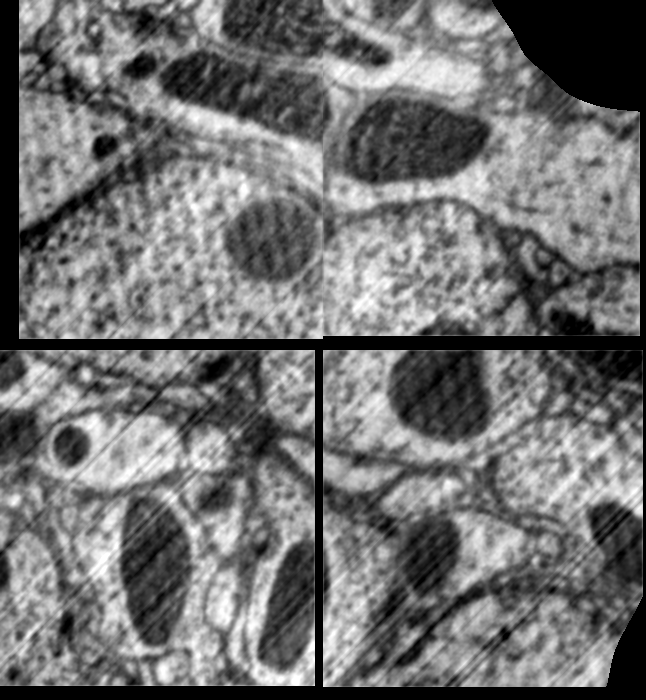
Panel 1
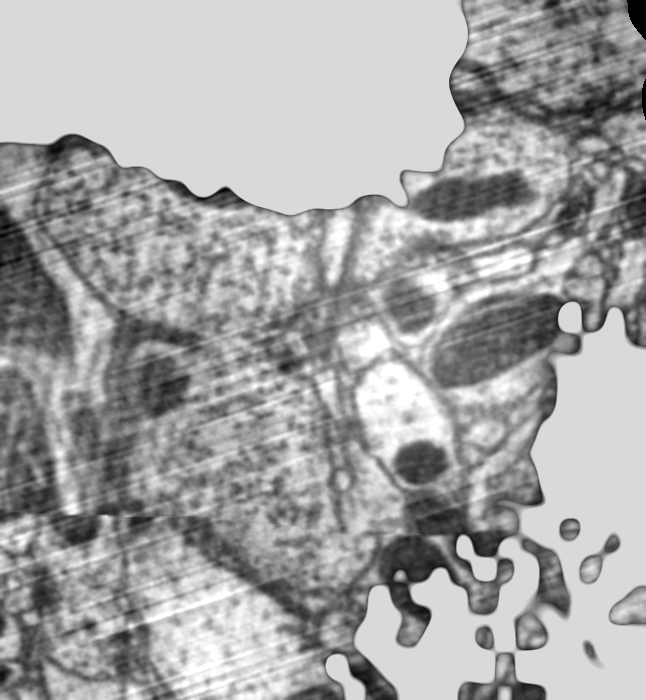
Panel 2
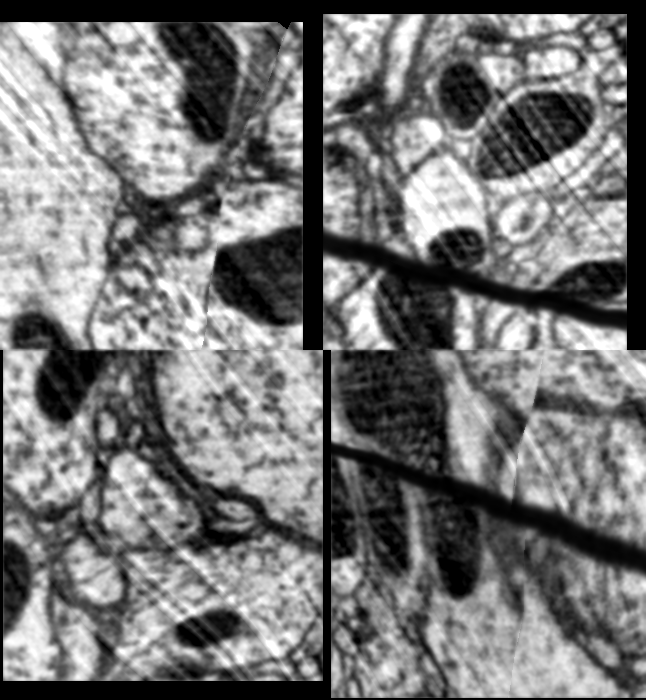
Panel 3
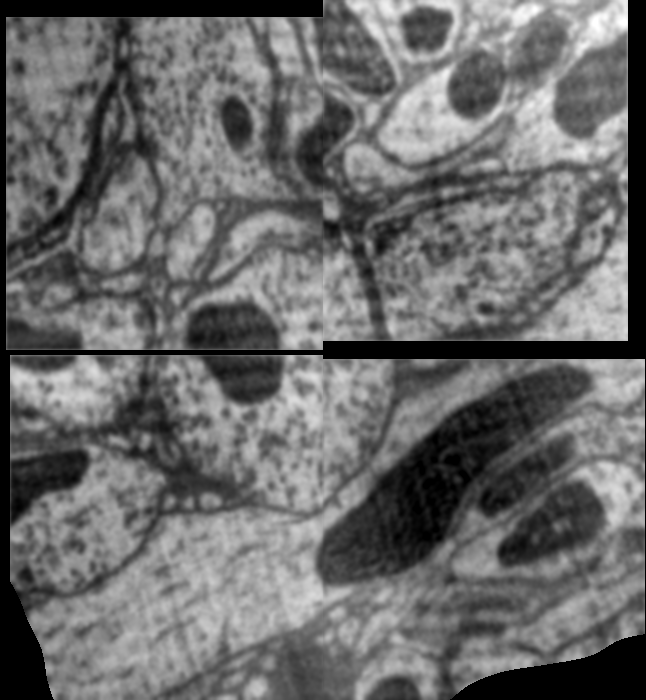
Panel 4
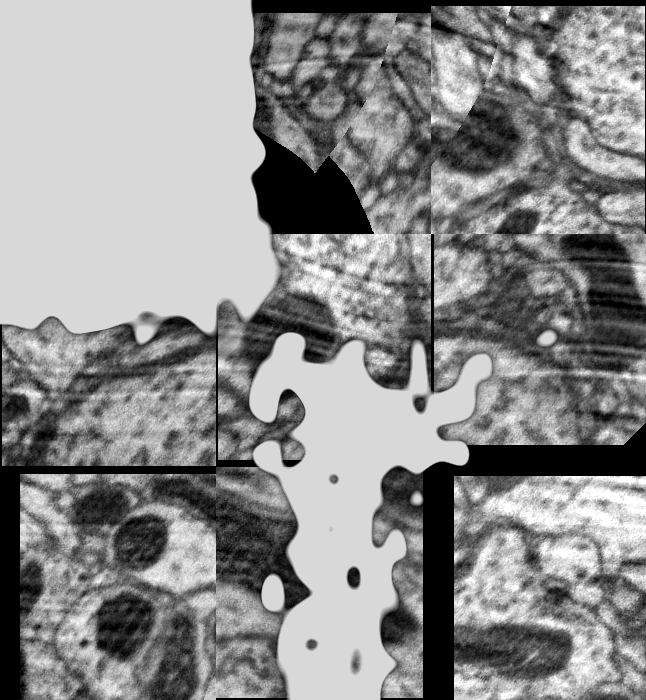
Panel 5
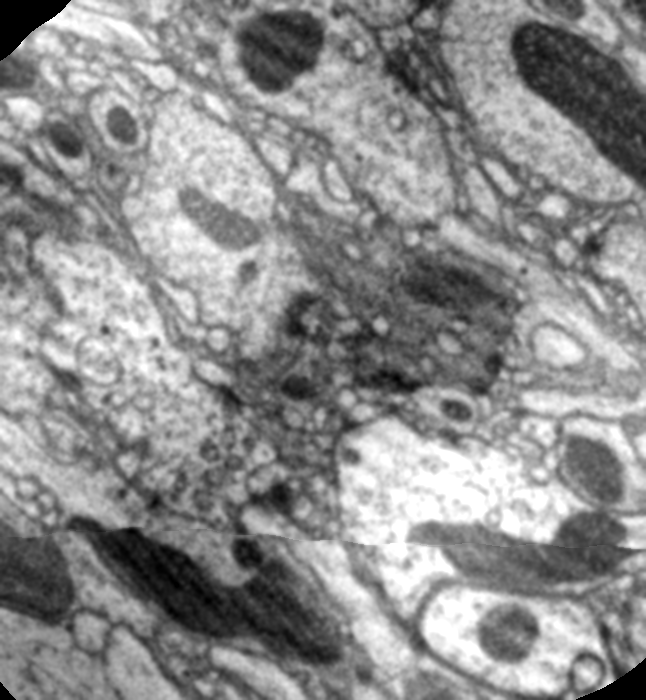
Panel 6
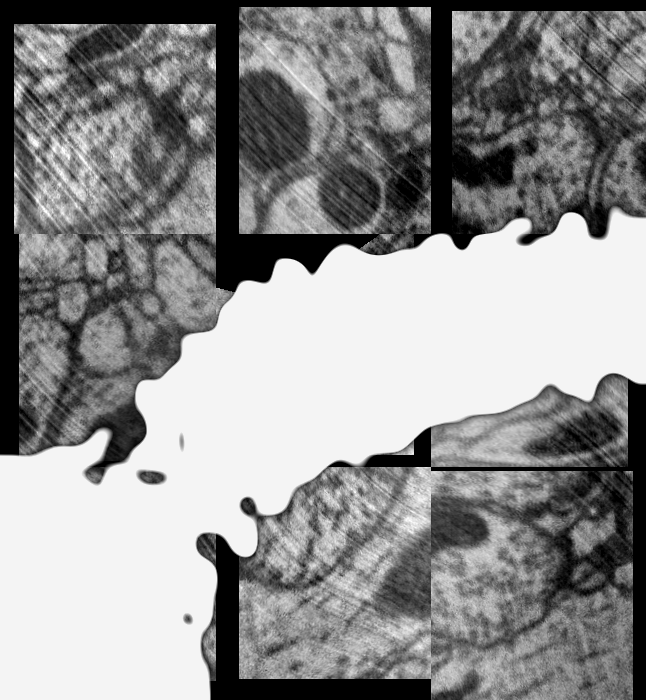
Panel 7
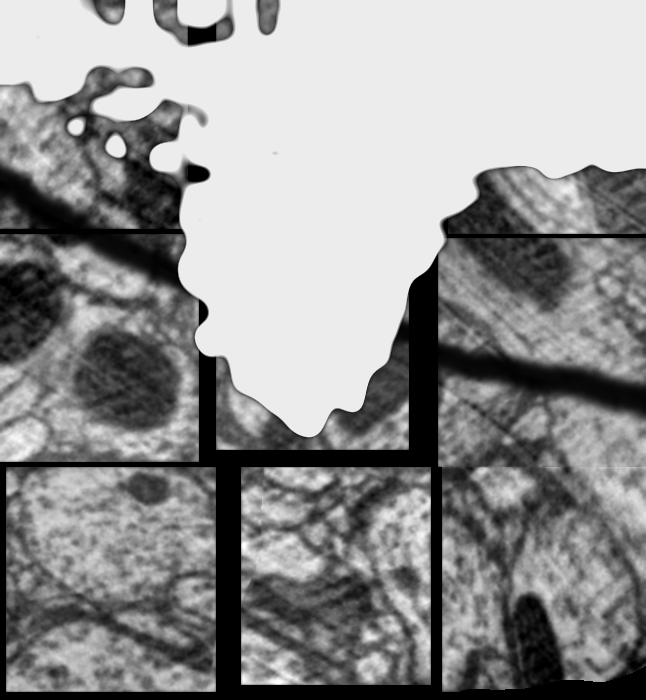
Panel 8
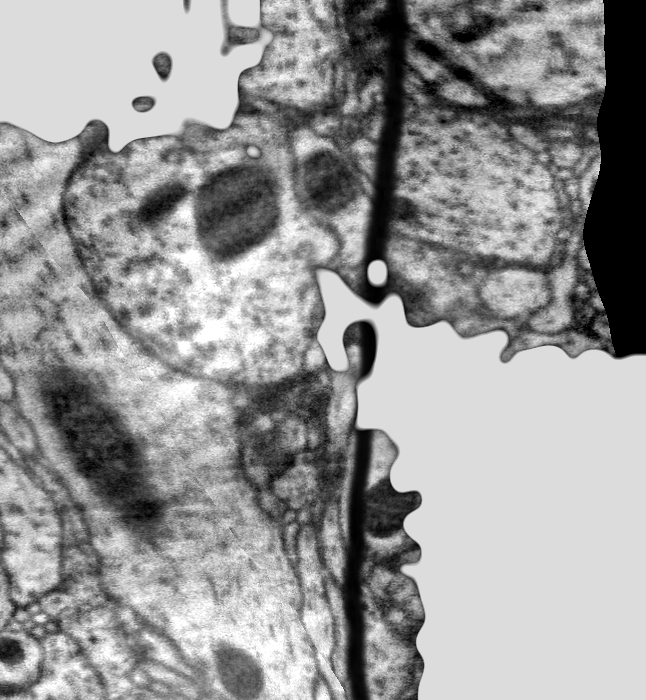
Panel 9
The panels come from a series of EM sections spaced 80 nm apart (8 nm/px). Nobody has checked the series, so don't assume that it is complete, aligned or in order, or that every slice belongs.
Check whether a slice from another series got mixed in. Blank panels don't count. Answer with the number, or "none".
6

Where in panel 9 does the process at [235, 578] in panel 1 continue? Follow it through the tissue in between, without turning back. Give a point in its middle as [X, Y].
[511, 293]

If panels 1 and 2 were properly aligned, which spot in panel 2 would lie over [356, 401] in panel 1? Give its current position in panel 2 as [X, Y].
[267, 223]

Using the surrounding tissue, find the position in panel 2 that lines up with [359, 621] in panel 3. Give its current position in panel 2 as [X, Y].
[39, 583]

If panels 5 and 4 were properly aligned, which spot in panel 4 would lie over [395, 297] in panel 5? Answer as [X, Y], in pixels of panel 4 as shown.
[241, 477]

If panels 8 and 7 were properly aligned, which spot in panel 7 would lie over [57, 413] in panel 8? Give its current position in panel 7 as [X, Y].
[127, 382]

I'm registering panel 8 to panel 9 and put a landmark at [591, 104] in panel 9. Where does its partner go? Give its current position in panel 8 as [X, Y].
[28, 649]

